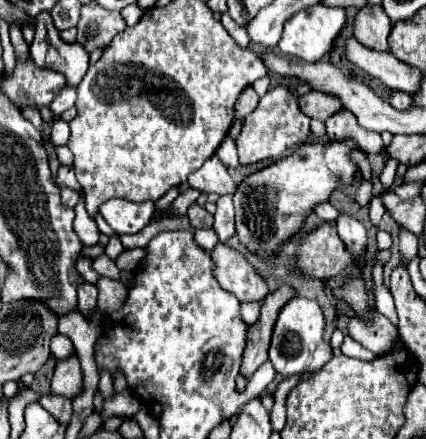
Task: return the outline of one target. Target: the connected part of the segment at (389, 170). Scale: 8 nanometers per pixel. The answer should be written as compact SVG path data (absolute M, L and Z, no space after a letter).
M392 158L385 162L385 167L380 174L380 182L382 183L383 187L382 193L386 192L390 186L392 186L398 166L399 163Z

